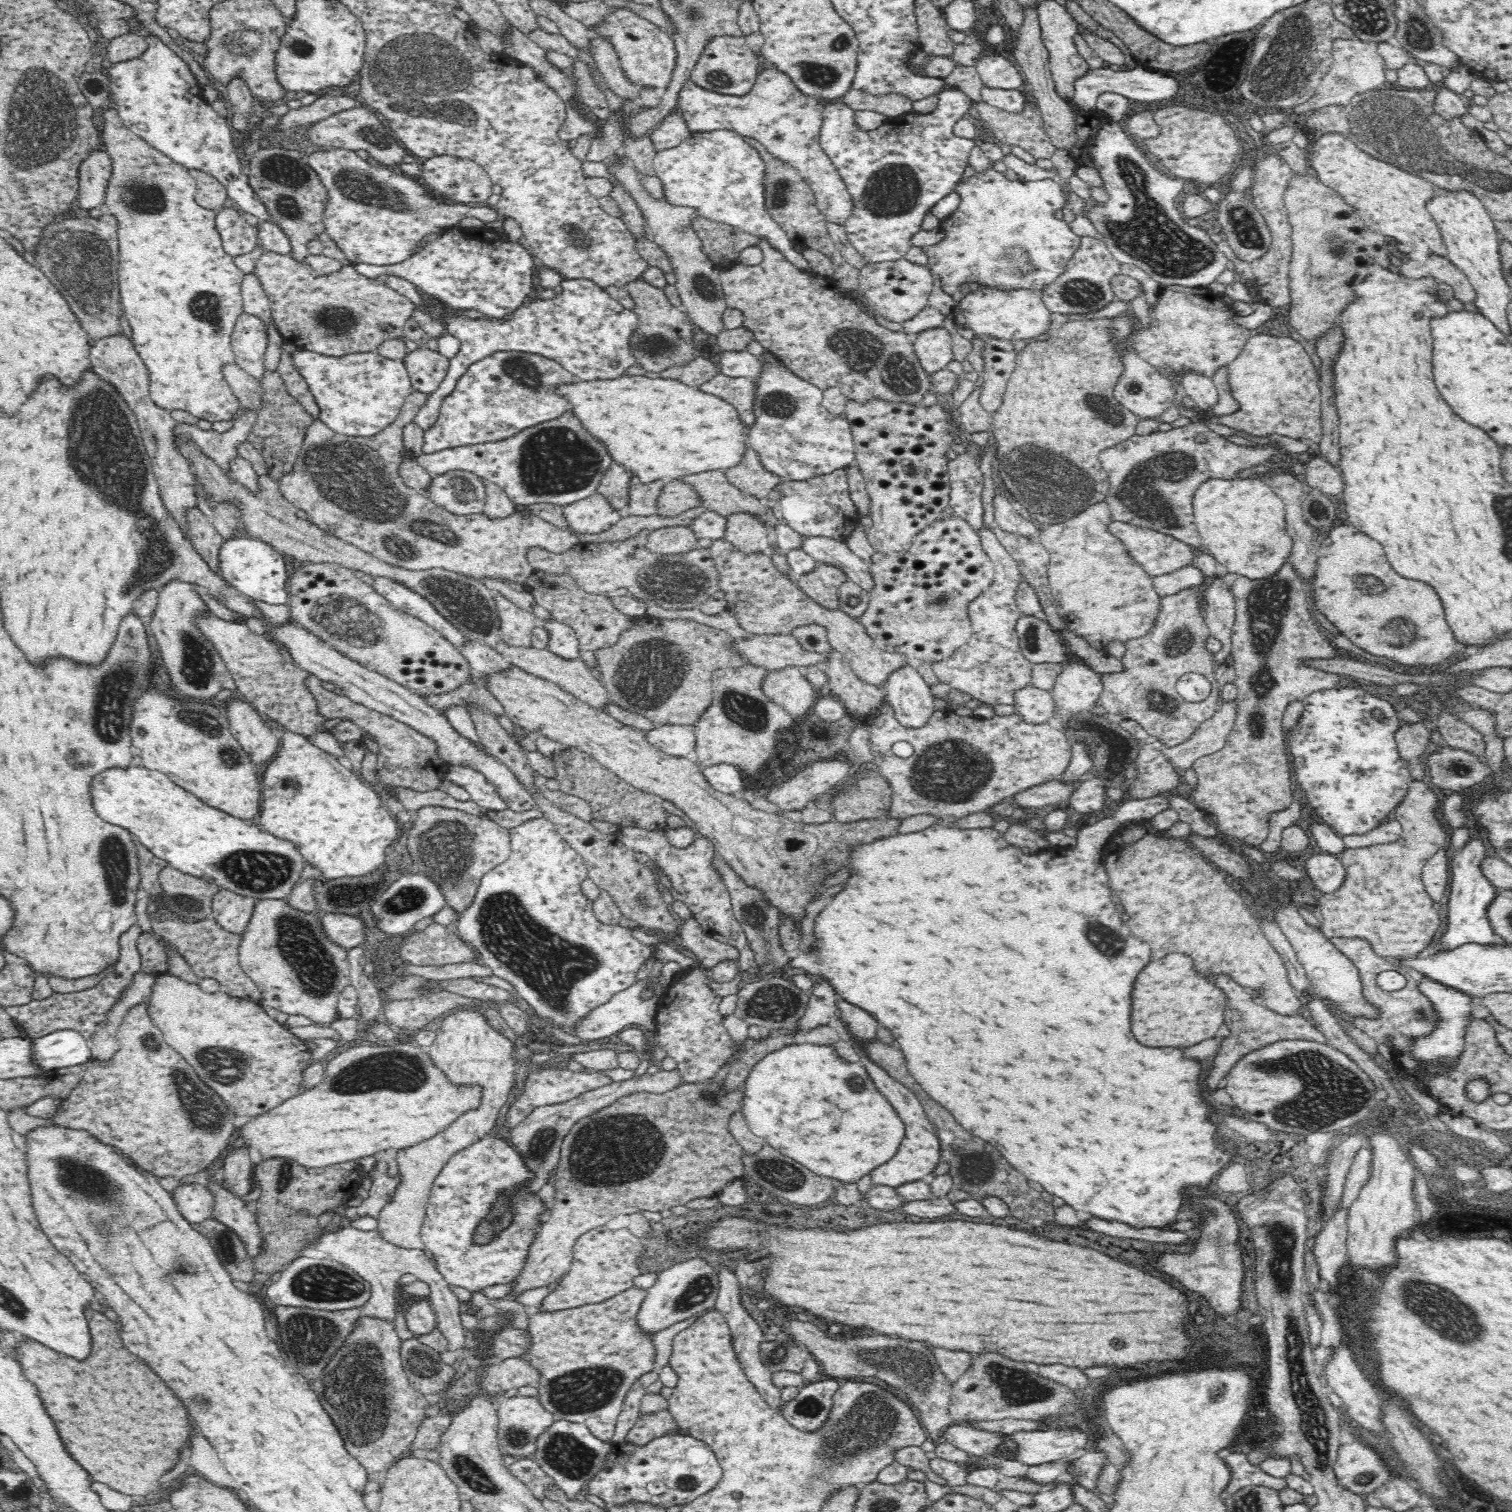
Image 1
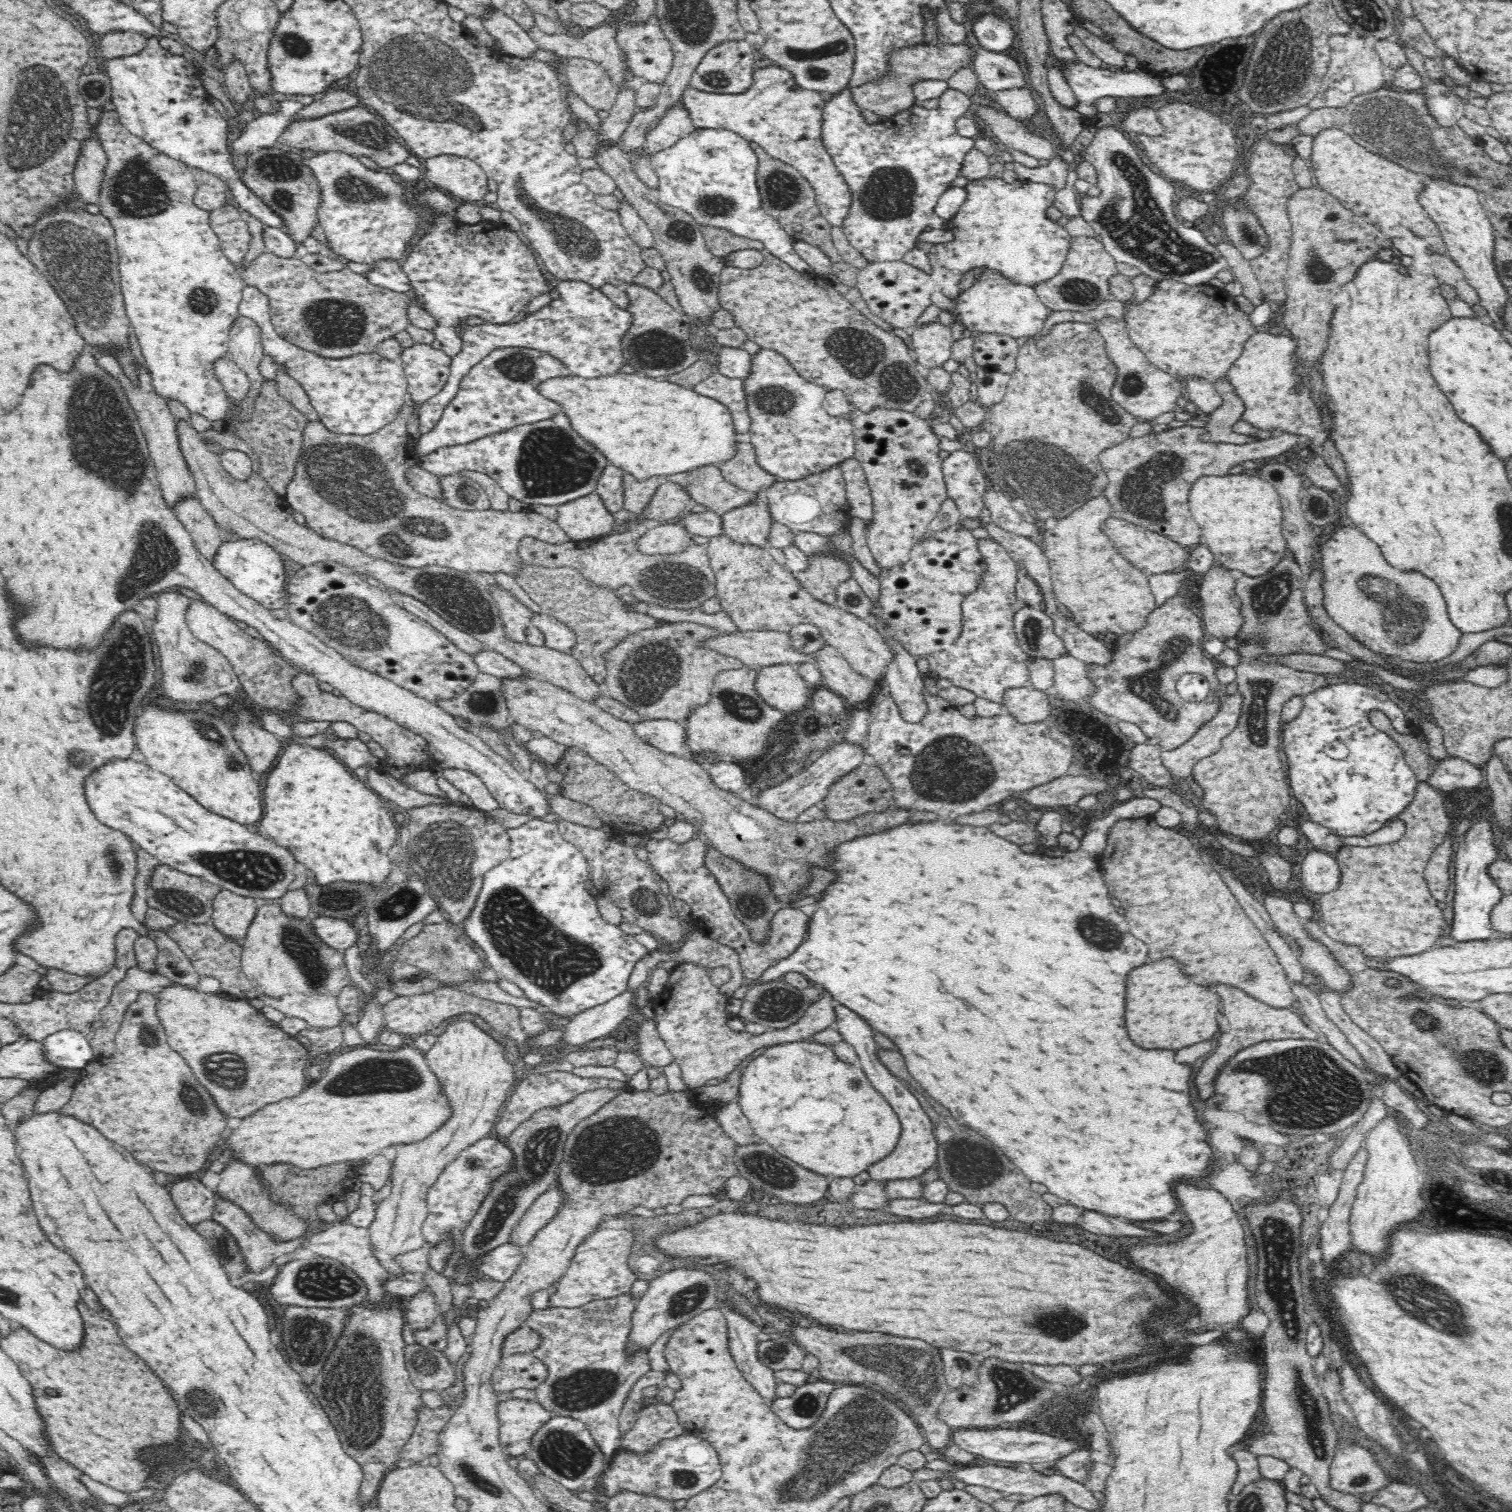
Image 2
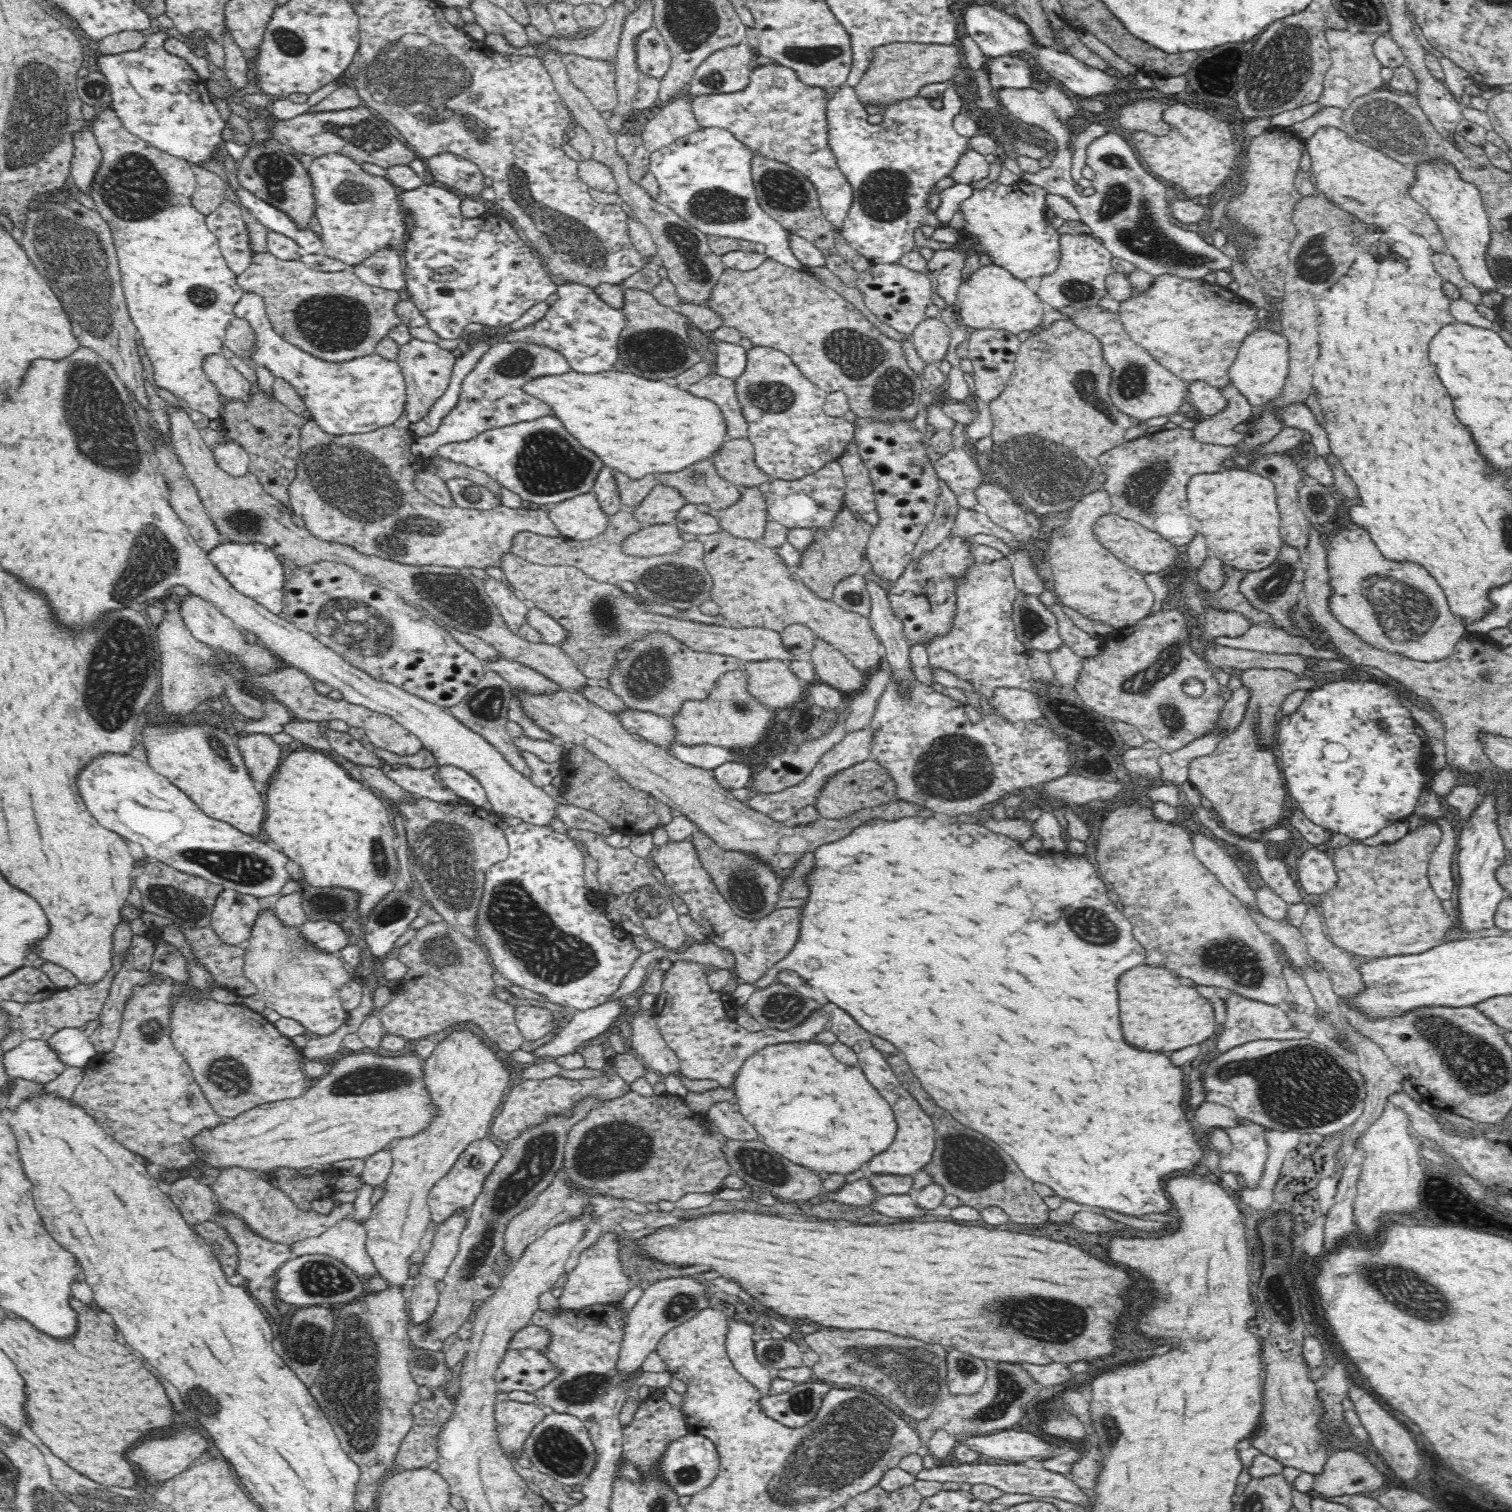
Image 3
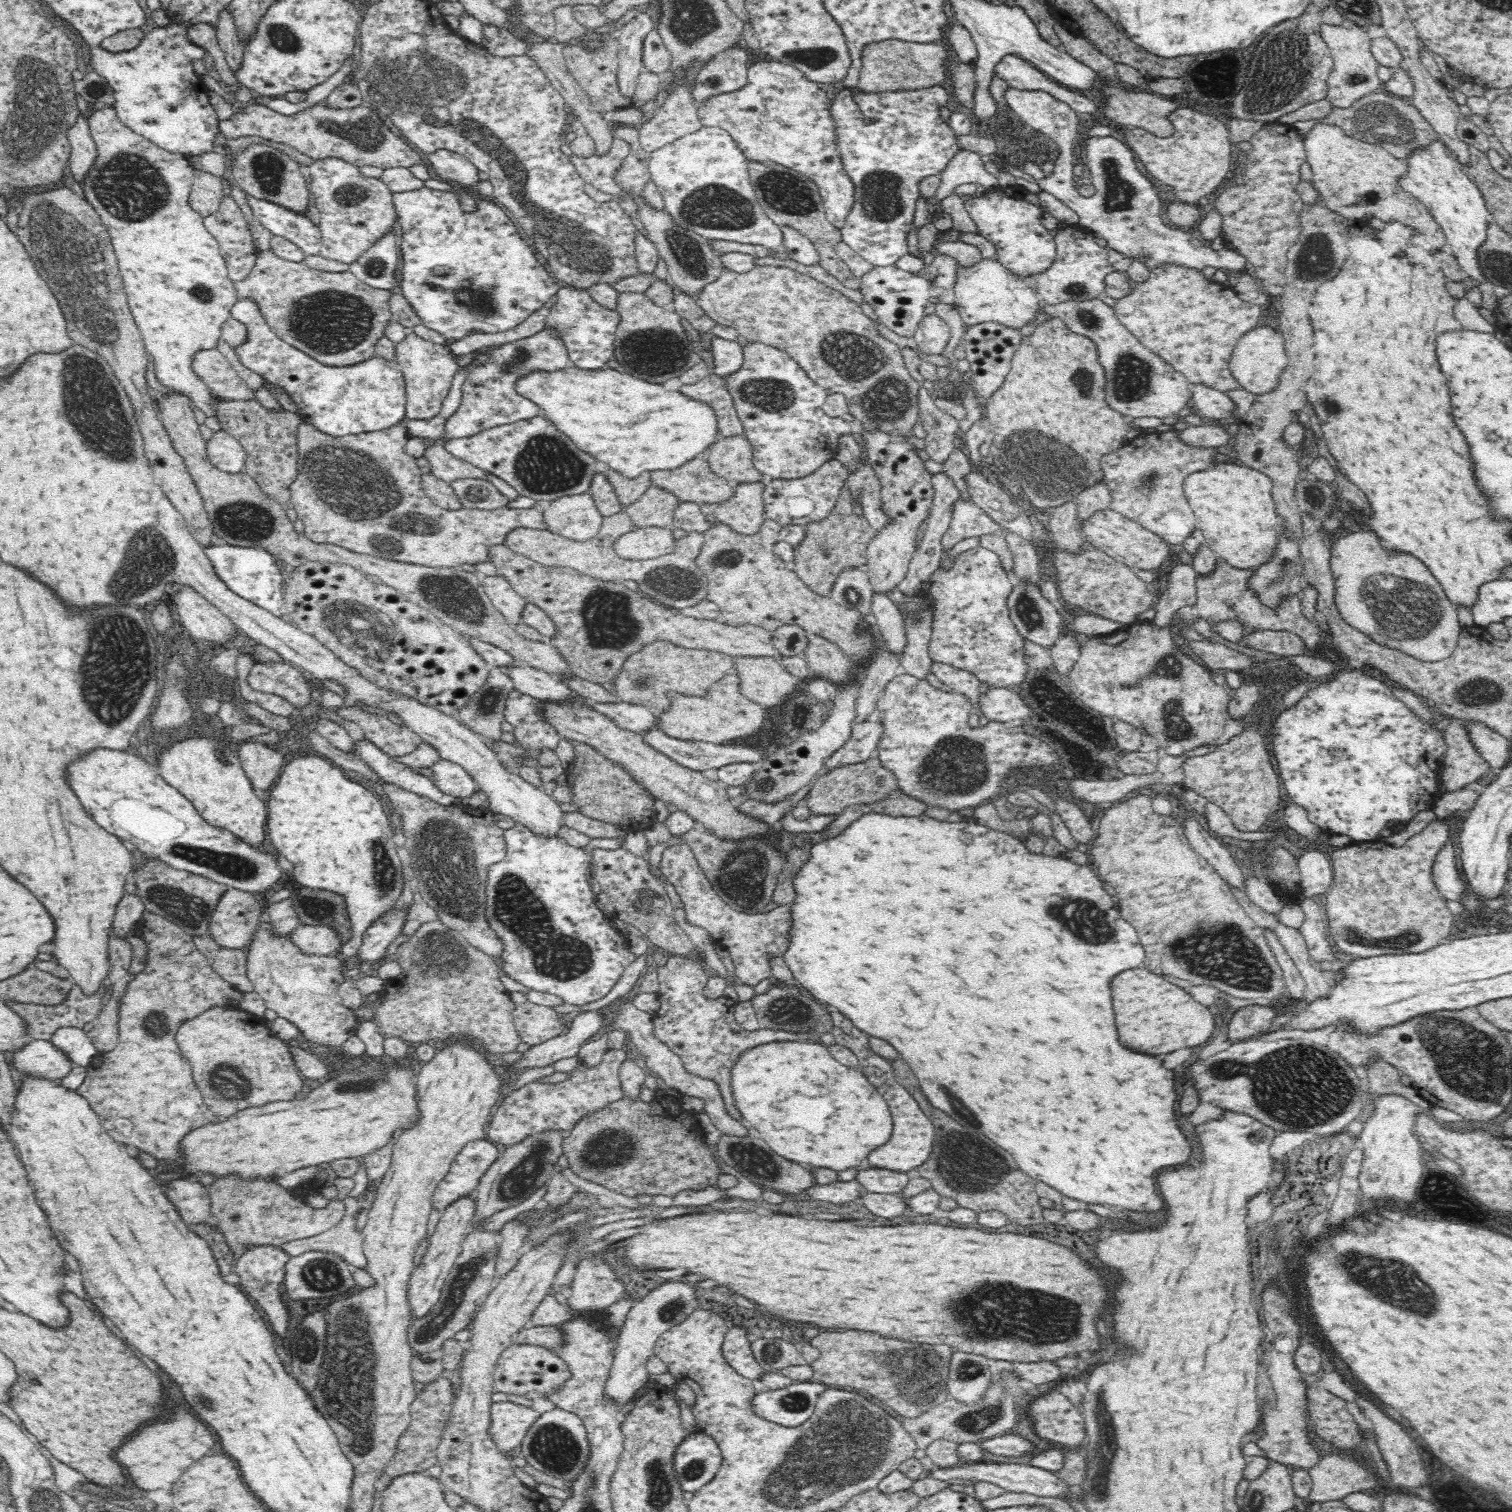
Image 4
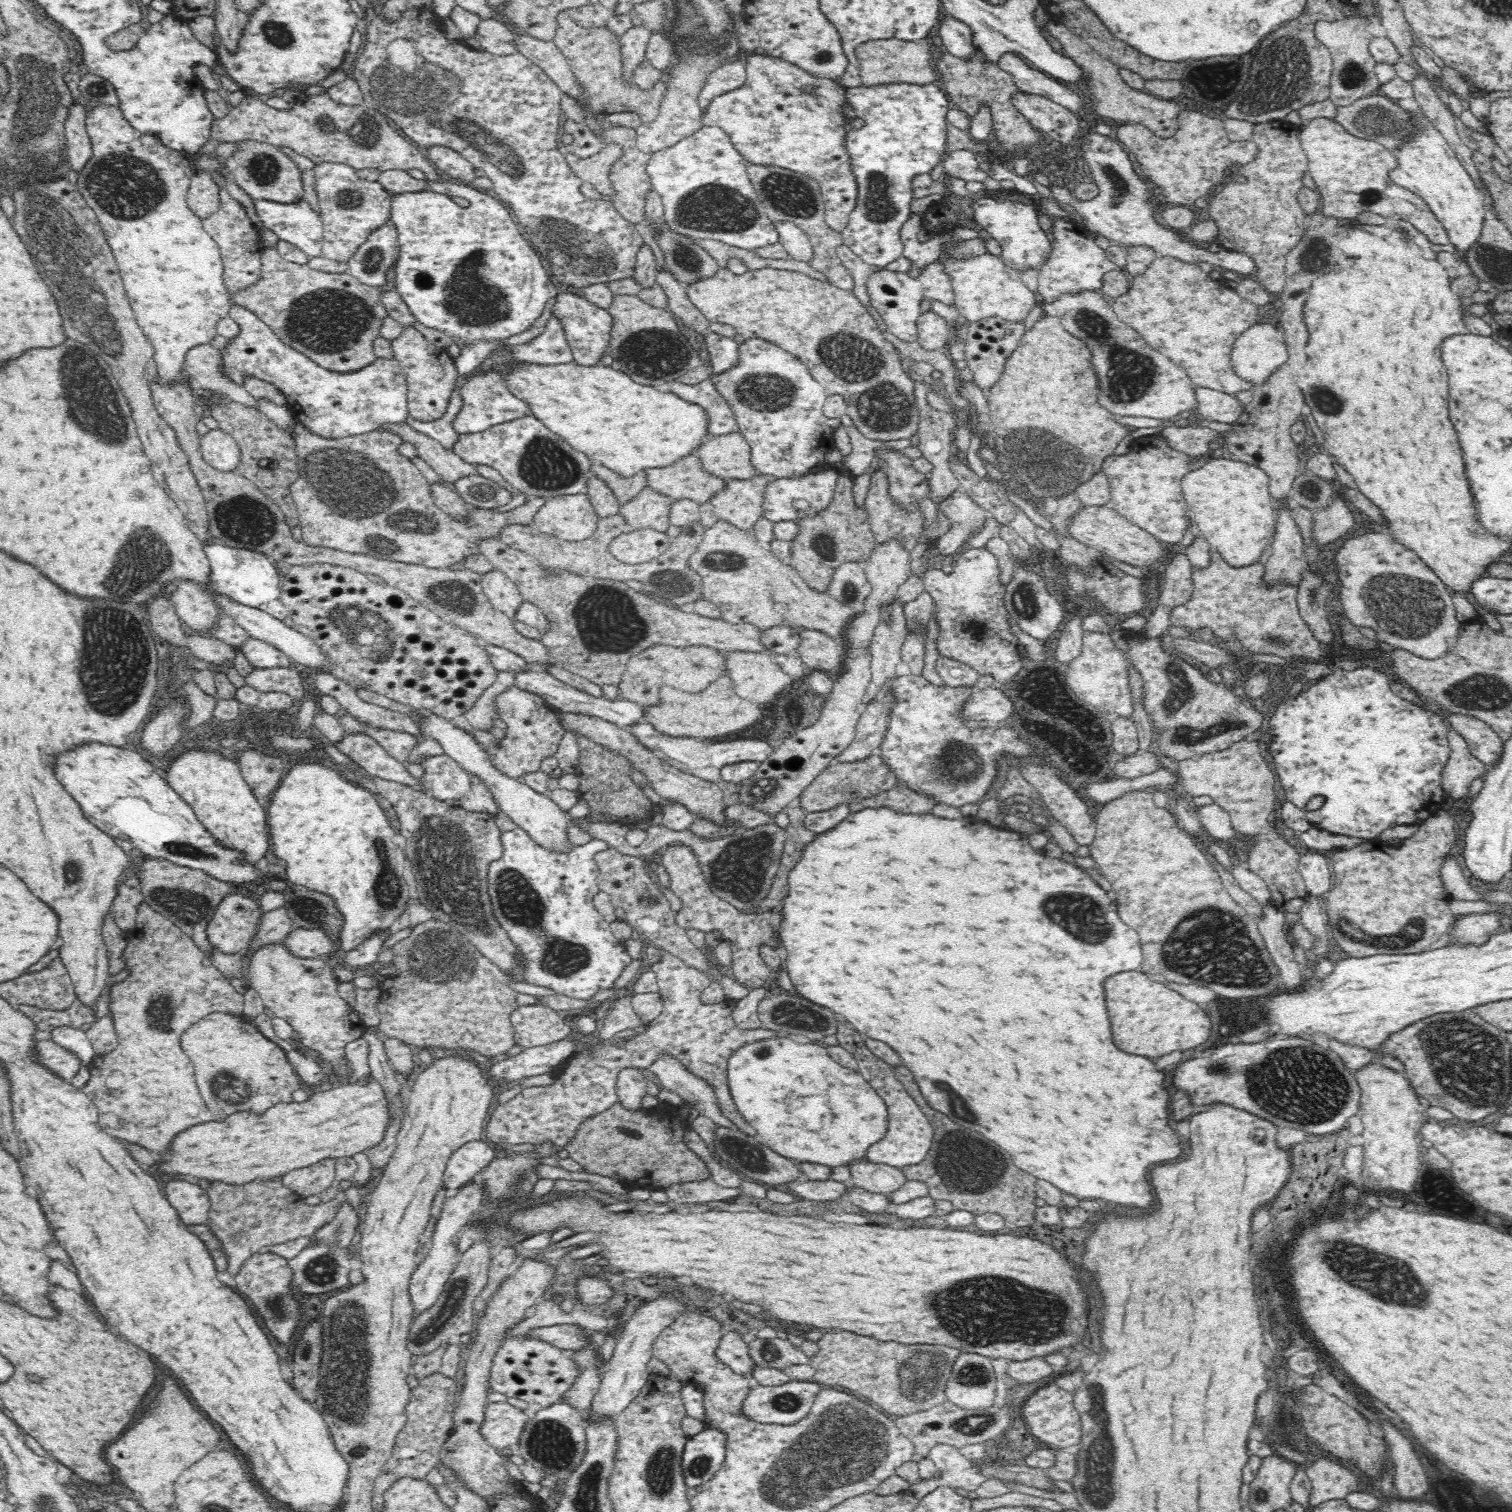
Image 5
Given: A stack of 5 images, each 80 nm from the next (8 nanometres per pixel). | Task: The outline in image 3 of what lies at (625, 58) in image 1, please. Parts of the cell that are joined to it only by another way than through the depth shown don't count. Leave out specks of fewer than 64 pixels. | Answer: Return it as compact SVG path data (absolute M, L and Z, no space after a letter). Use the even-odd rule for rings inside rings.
M655 26L638 35L635 44L639 71L661 79L671 64L671 52Z

